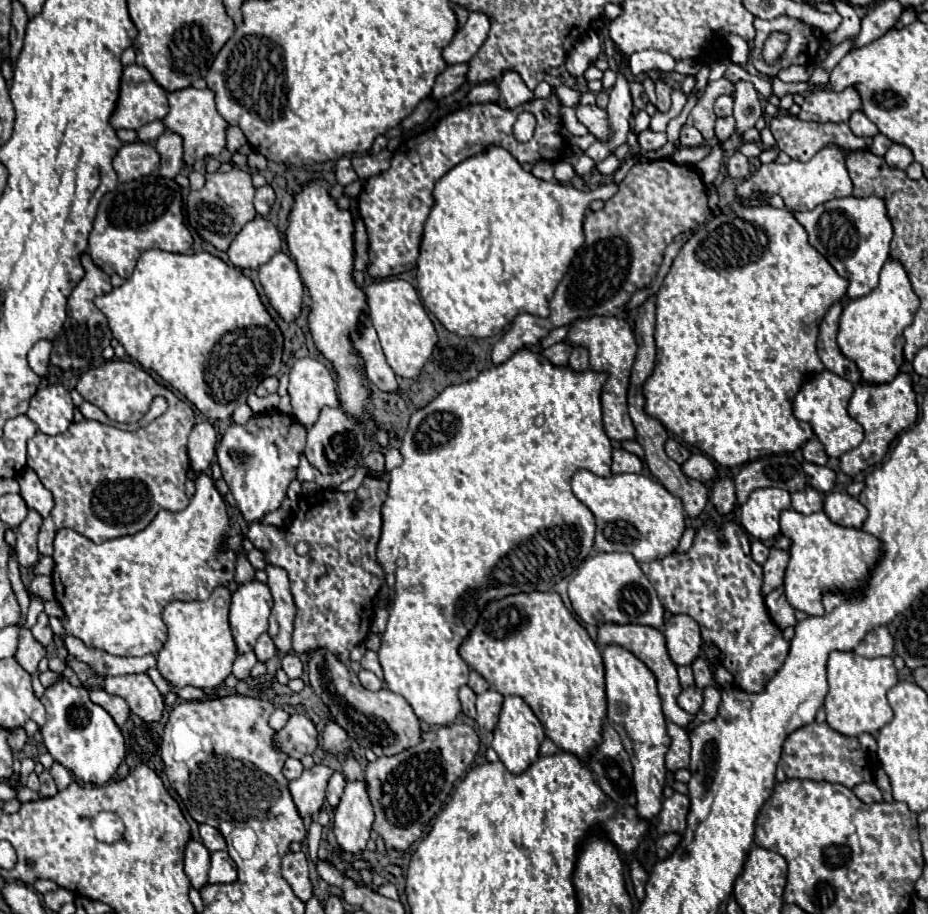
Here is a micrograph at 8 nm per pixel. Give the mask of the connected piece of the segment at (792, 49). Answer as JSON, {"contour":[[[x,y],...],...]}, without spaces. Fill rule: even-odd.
{"contour":[[[781,15],[781,17],[771,19],[771,21],[763,21],[763,19],[755,17],[755,31],[757,31],[757,37],[753,41],[751,61],[753,61],[755,69],[763,75],[777,75],[781,69],[787,69],[791,65],[811,63],[817,57],[817,51],[819,51],[821,41],[823,41],[815,27],[803,23],[801,19],[793,19],[787,15]],[[771,31],[785,31],[789,35],[785,55],[775,65],[767,65],[761,59],[763,43]]]}

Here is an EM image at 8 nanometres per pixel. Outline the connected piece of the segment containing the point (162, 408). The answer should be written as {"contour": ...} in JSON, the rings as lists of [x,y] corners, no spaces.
{"contour":[[[155,397],[153,403],[151,403],[151,409],[149,409],[147,415],[139,421],[139,425],[147,425],[147,423],[151,423],[151,421],[157,419],[159,415],[163,415],[165,411],[167,411],[167,401],[165,401],[165,397]]]}

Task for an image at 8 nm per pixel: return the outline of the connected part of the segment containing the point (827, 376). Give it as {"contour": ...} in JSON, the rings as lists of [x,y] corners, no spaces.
{"contour":[[[823,371],[815,377],[811,377],[801,391],[797,393],[795,401],[793,401],[793,413],[799,421],[807,421],[815,435],[819,437],[819,441],[825,447],[825,453],[833,459],[841,457],[843,453],[855,449],[861,441],[863,441],[863,427],[847,413],[849,401],[853,397],[853,385],[849,381],[843,381],[843,377],[831,373],[831,371]]]}

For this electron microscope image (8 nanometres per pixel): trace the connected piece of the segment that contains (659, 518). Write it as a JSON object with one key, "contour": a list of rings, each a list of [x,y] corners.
{"contour":[[[577,471],[571,479],[571,487],[575,497],[585,503],[597,521],[597,535],[595,535],[595,551],[627,551],[639,563],[653,561],[667,553],[673,553],[679,545],[679,539],[685,531],[685,509],[679,497],[669,493],[661,483],[635,473],[621,473],[611,475],[609,479],[599,477],[591,471]]]}

